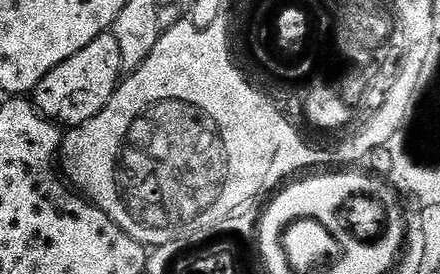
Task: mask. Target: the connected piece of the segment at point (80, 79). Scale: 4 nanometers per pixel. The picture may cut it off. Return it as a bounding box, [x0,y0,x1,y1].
[33,32,125,127]

